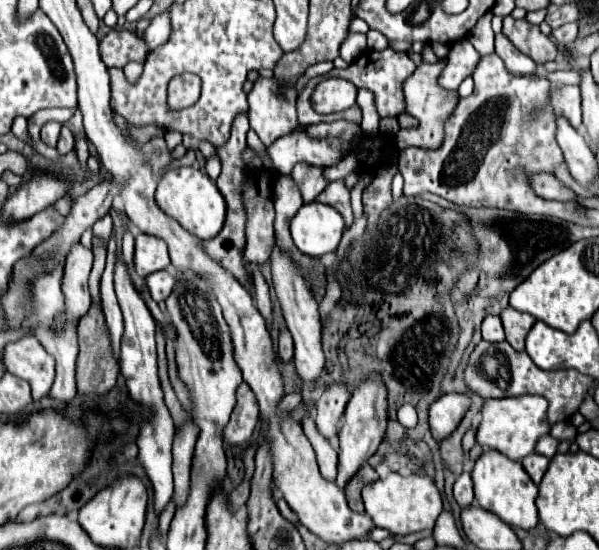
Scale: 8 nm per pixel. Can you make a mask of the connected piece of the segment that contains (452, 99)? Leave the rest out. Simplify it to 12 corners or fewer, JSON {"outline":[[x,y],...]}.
{"outline":[[448,61],[420,65],[402,91],[418,127],[400,129],[398,149],[436,149],[458,91],[438,85]]}

